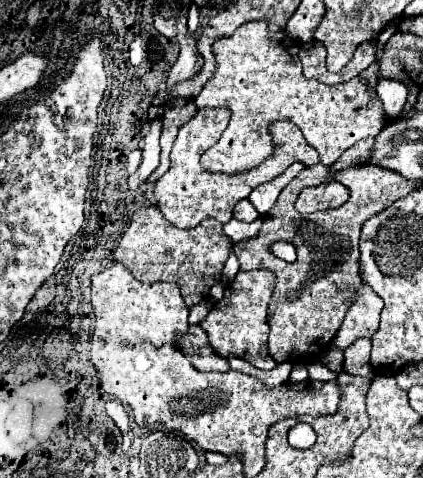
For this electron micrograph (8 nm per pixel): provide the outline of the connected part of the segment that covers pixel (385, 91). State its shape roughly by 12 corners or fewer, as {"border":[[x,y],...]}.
{"border":[[379,78],[377,98],[389,118],[401,116],[407,86]]}

